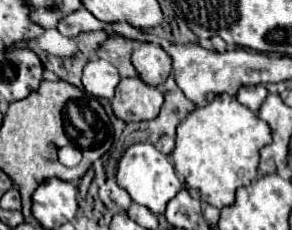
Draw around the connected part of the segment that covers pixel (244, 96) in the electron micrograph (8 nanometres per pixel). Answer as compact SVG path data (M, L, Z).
M244 85L244 87L240 87L240 91L236 93L238 101L240 101L242 105L246 105L248 109L252 109L252 111L258 111L258 107L264 103L266 95L268 95L268 91L266 91L264 85Z

